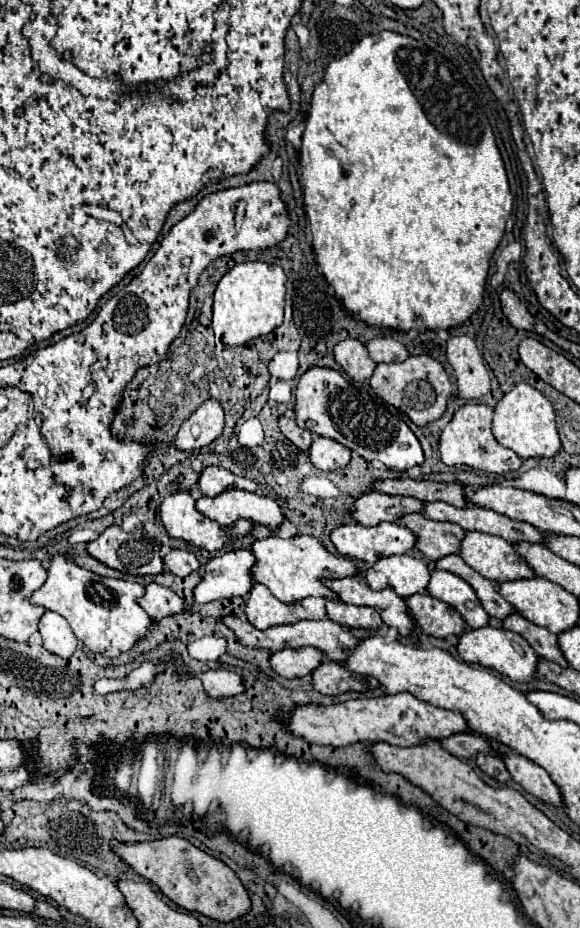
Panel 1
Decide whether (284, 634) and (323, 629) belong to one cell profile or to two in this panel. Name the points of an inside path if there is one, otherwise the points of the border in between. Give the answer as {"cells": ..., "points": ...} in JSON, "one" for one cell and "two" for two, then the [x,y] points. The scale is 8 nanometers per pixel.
{"cells":"one","points":[[306,628]]}

